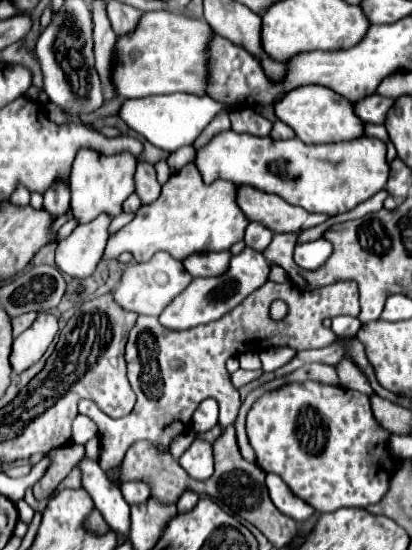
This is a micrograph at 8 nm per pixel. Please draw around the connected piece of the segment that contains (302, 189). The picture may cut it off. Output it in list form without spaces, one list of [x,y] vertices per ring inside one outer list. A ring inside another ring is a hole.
[[[217,133],[207,145],[195,149],[195,167],[205,183],[219,179],[235,185],[251,185],[265,193],[275,193],[287,203],[303,207],[309,213],[339,215],[351,211],[385,187],[389,165],[387,147],[377,137],[361,135],[357,141],[339,141],[333,145],[307,145],[297,137],[275,141],[247,133]]]

